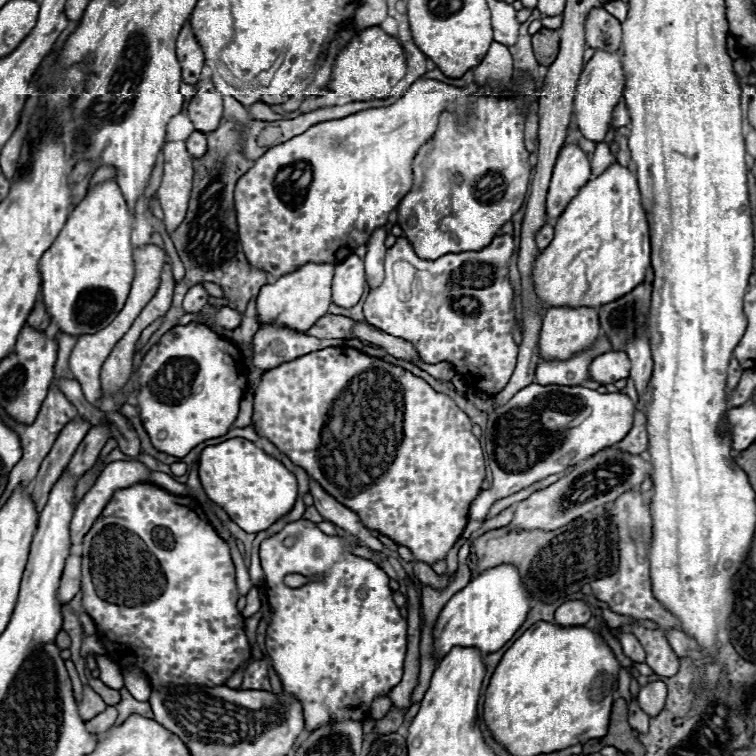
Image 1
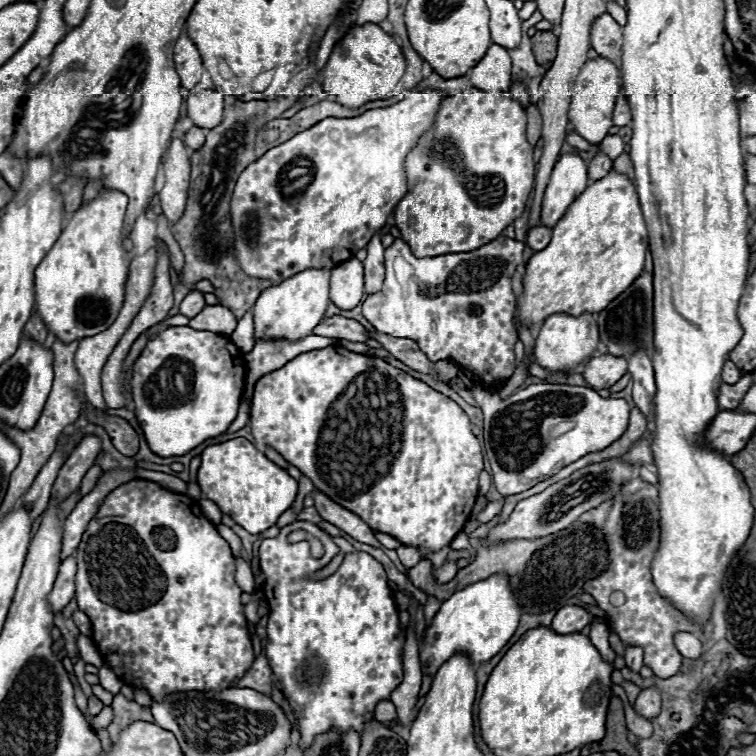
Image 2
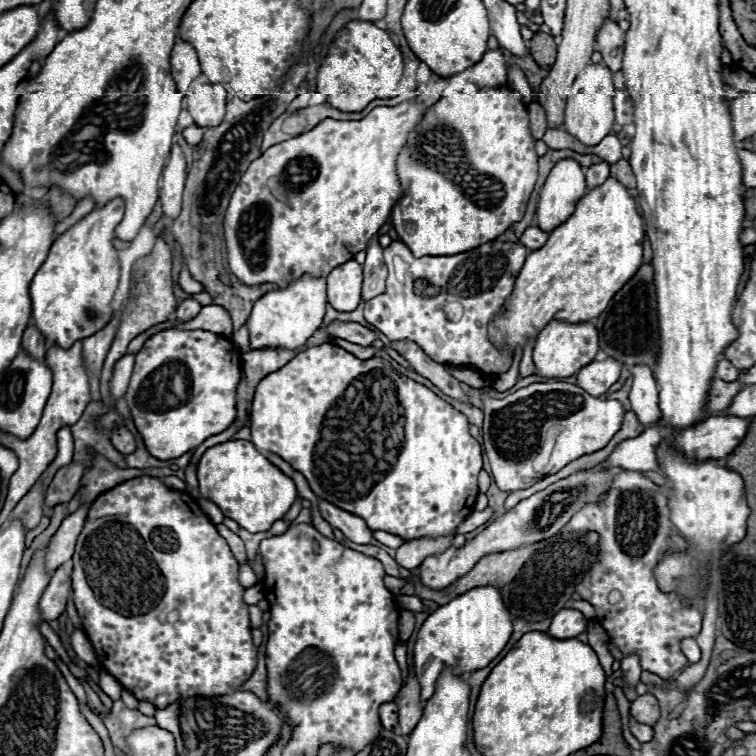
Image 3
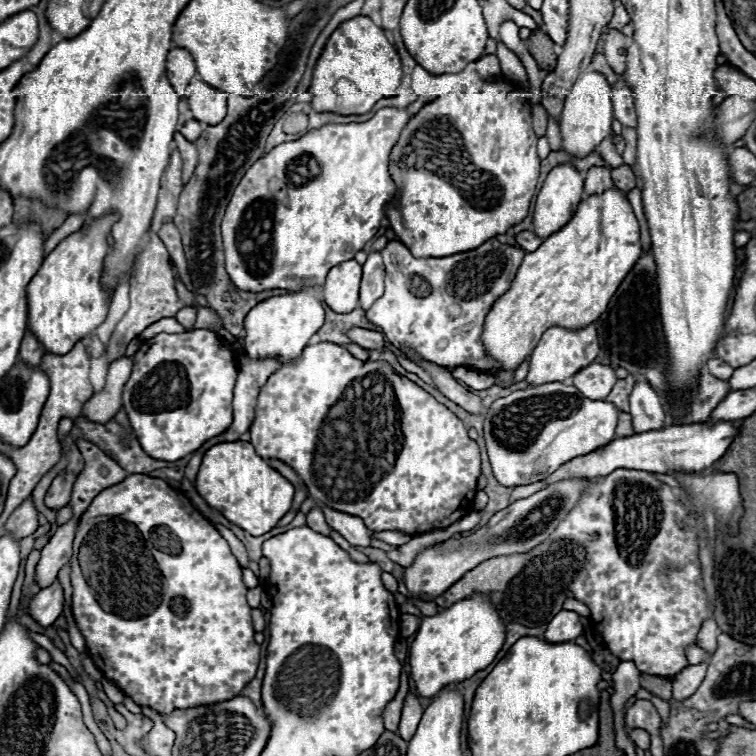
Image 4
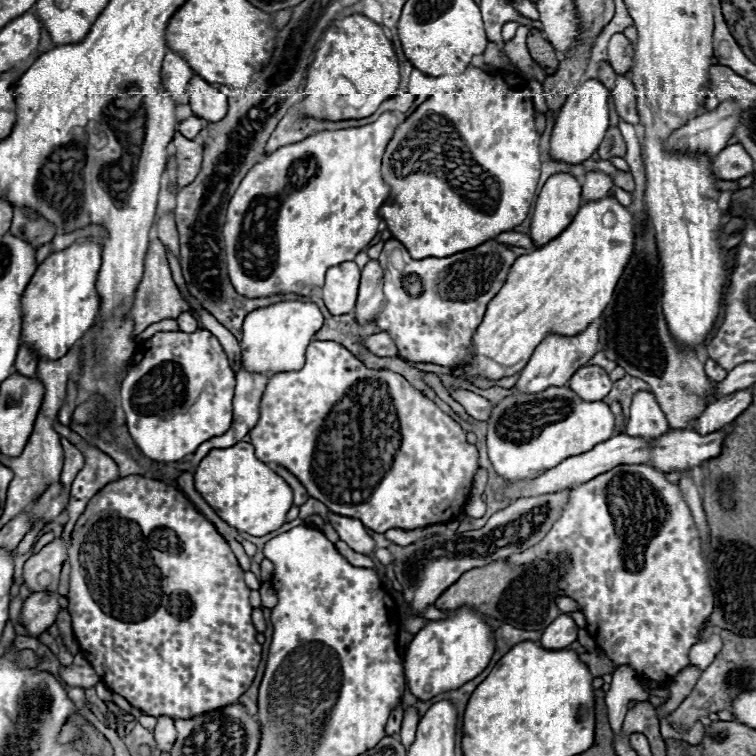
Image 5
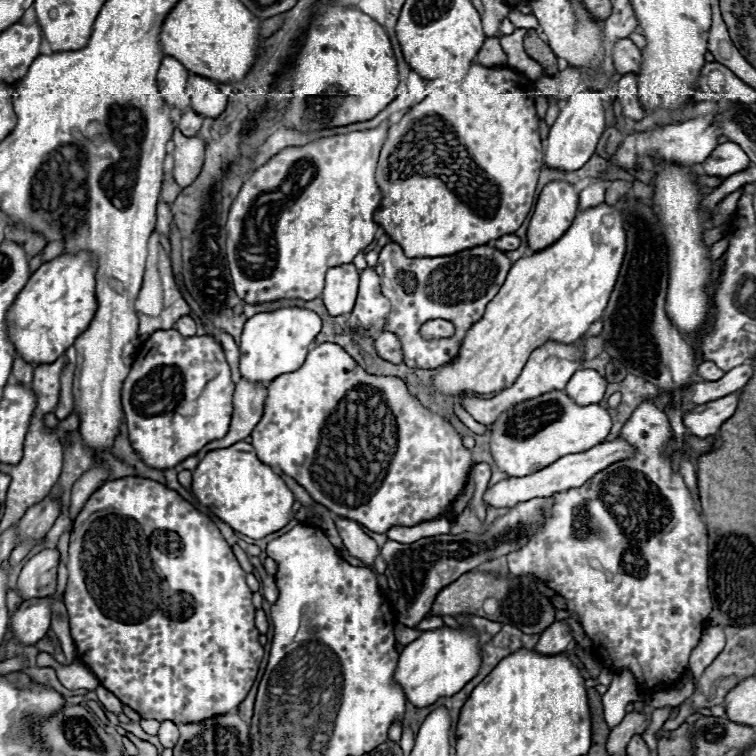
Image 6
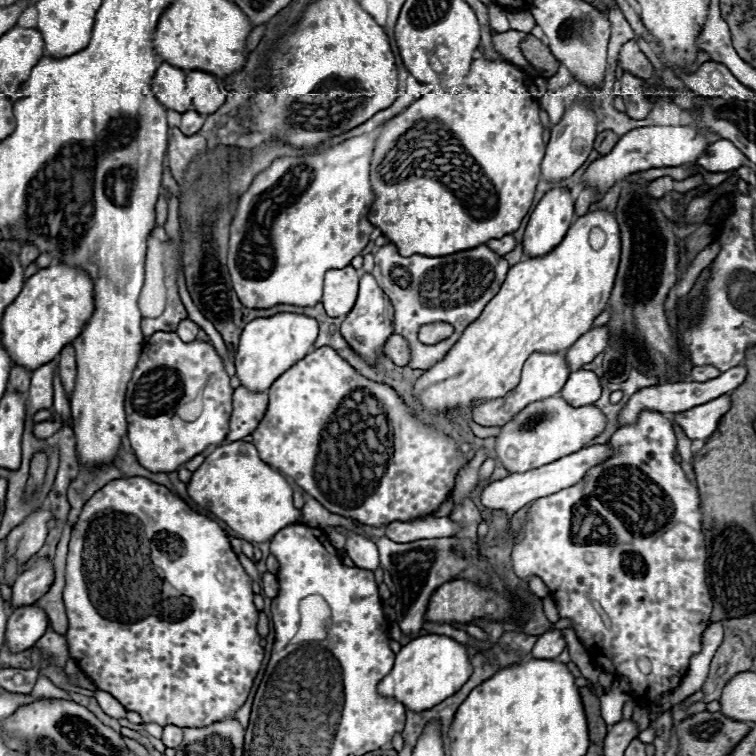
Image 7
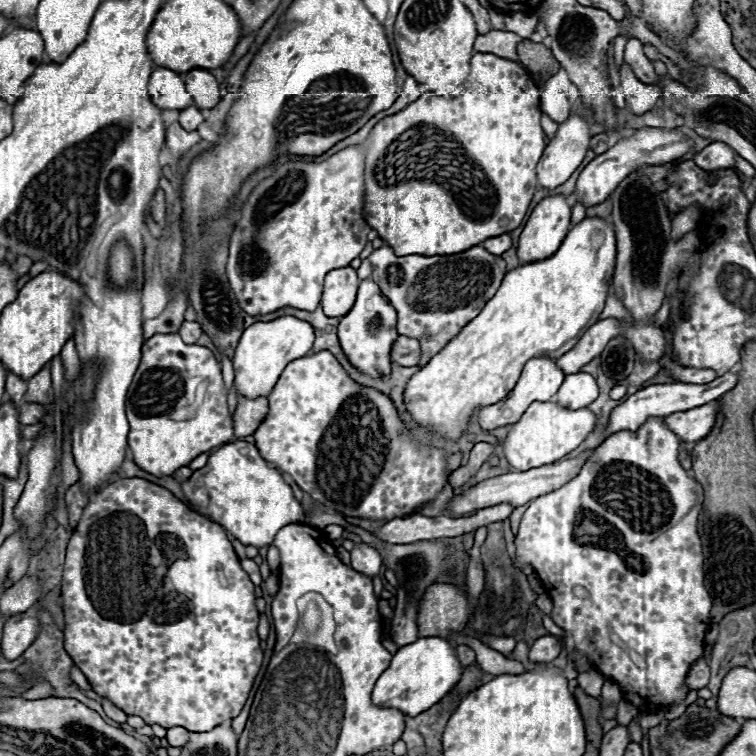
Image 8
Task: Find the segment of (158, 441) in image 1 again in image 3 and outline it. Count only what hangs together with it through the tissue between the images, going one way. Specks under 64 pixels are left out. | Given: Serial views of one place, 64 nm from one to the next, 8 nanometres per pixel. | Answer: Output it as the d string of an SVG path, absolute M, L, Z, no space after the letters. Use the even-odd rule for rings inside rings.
M162 330L146 340L136 354L134 372L126 392L134 424L142 434L146 450L160 460L172 460L200 446L206 438L224 432L236 420L236 390L240 384L240 374L240 352L220 334L208 330Z

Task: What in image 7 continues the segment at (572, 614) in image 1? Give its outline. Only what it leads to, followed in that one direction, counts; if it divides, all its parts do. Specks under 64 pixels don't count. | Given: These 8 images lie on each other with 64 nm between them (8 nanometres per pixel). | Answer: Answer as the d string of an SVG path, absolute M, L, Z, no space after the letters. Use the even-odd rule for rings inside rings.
M548 630L544 632L538 642L532 648L534 658L556 658L566 648L566 640L562 636L562 630Z

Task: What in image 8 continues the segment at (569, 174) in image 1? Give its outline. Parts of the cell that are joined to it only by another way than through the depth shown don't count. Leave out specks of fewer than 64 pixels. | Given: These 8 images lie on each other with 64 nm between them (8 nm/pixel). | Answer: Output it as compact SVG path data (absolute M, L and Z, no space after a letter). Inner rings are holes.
M556 194L544 198L530 214L518 242L520 262L536 262L536 258L548 258L556 252L556 246L568 234L572 208L566 202L566 196Z

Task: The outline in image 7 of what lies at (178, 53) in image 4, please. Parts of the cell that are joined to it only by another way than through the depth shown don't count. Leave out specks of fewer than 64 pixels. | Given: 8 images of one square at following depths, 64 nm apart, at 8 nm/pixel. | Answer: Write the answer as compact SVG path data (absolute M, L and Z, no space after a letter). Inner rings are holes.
M164 62L154 76L152 94L156 94L158 102L170 110L186 112L192 108L192 99L186 92L186 72Z

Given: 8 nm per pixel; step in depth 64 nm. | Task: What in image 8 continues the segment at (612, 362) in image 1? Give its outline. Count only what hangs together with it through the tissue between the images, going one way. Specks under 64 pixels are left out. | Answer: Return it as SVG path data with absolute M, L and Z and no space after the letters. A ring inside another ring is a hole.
M586 372L568 374L566 380L564 380L564 384L560 386L560 390L556 394L556 402L560 402L560 406L570 408L570 410L586 408L596 398L598 398L596 378L590 376L590 374L586 374Z

